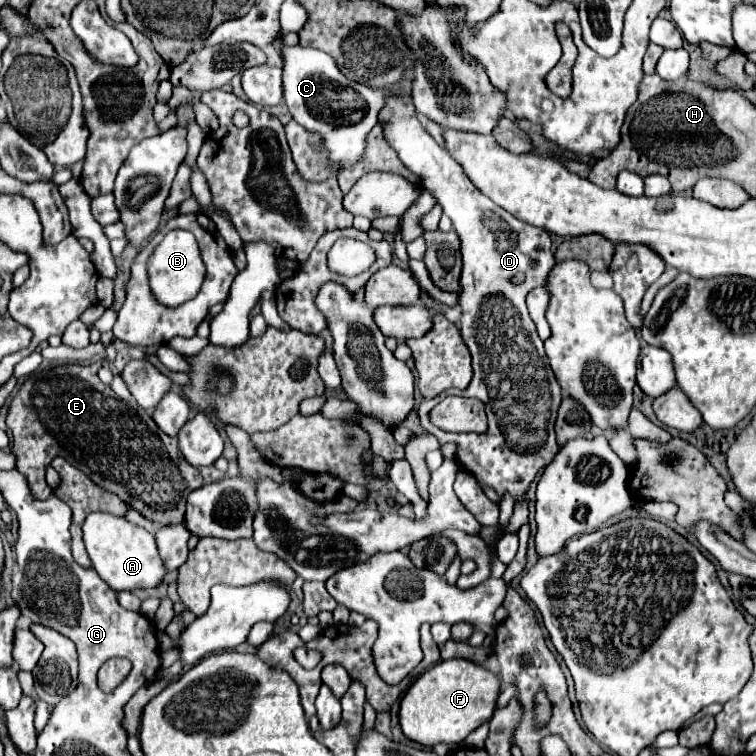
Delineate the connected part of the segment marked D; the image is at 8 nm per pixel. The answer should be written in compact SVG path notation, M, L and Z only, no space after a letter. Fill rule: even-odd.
M401 95L387 99L379 121L385 121L389 145L397 149L397 155L407 169L423 177L423 187L437 197L437 203L453 221L461 239L461 335L473 357L473 379L463 391L447 389L433 399L421 399L417 411L421 427L433 433L441 445L455 443L461 469L473 473L481 487L495 489L499 499L509 493L515 503L527 501L531 481L561 449L553 431L561 403L561 387L547 363L543 341L539 339L525 305L525 297L531 289L547 287L549 271L555 265L551 237L545 229L515 219L485 197L447 149L437 145L423 129L415 117L413 105ZM531 261L537 265L531 267ZM447 395L473 395L481 399L487 405L489 429L485 433L445 433L437 429L429 421L429 411Z

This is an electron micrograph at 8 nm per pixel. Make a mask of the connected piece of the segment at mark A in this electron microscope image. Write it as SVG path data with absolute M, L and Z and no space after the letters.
M91 513L83 523L83 541L97 575L107 581L113 591L133 591L133 589L153 589L157 587L167 569L157 553L153 533L129 523L123 517L109 513Z

